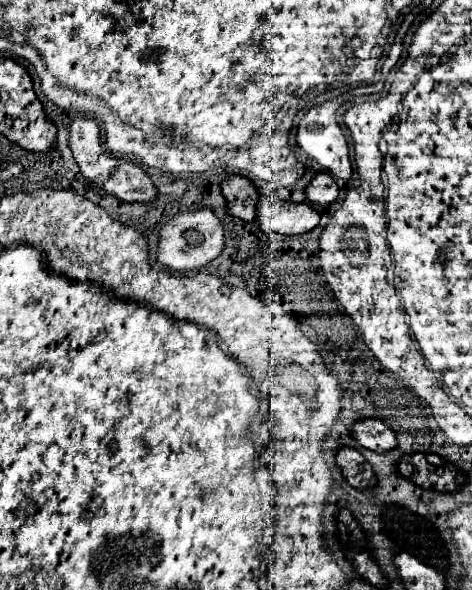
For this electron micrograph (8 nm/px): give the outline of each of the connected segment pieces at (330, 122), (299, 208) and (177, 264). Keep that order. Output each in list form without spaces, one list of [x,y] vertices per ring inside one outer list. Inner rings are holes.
[[[341,95],[336,99],[324,101],[316,107],[312,107],[300,121],[298,131],[296,131],[296,143],[298,147],[312,159],[316,159],[332,177],[336,179],[348,179],[352,175],[352,165],[350,165],[350,157],[348,157],[348,141],[342,133],[342,127],[338,123],[338,109],[344,103],[344,96]]]
[[[264,199],[258,205],[256,221],[264,231],[274,231],[280,235],[298,235],[314,229],[320,221],[320,215],[308,203]]]
[[[212,209],[178,213],[160,229],[156,261],[174,271],[192,271],[204,267],[208,261],[218,257],[222,247],[224,247],[224,229],[218,217],[212,213]]]

